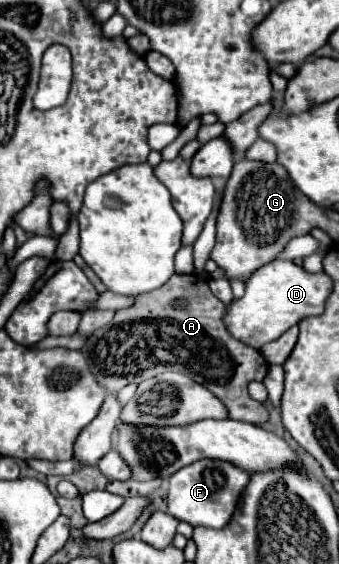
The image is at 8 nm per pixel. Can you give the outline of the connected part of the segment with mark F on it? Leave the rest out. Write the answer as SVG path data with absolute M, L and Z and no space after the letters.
M201 459L191 463L169 479L169 515L173 515L177 521L189 523L191 527L221 529L225 523L229 523L233 511L237 509L237 499L241 497L249 479L249 473L243 473L225 461Z

